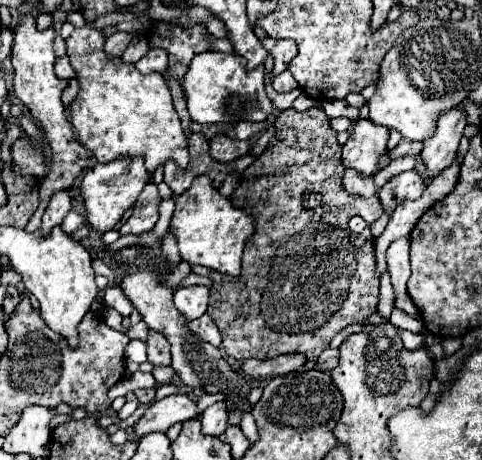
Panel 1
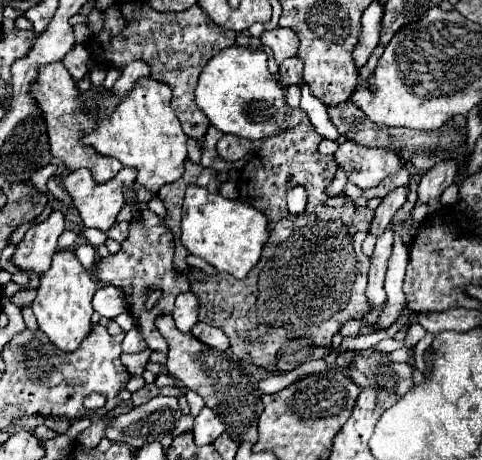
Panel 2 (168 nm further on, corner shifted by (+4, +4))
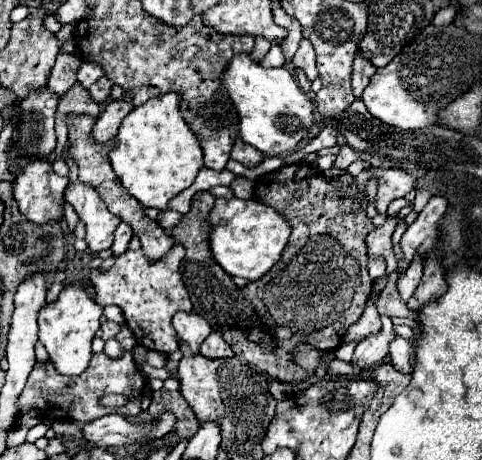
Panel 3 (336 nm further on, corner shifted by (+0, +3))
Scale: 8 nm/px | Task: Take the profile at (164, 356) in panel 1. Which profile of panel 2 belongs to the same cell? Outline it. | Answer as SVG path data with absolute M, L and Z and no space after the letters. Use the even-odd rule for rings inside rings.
M148 209L148 211L142 211L142 221L130 221L130 235L122 241L122 249L116 255L108 255L106 259L100 259L92 269L98 281L120 287L124 291L128 311L134 317L136 327L144 335L146 345L152 351L162 351L162 353L168 351L168 343L162 339L154 321L160 315L170 315L176 295L188 291L188 279L174 271L172 257L174 257L174 235L168 231L164 221ZM156 289L162 291L162 295L152 309L146 309L146 301L150 293Z

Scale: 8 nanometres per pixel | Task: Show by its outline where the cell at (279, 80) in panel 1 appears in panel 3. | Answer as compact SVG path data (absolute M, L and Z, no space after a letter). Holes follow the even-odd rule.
M306 40L300 42L300 48L298 48L296 56L292 58L292 64L296 66L296 70L302 70L308 80L316 80L316 78L318 78L314 48L312 48L310 42L306 42Z

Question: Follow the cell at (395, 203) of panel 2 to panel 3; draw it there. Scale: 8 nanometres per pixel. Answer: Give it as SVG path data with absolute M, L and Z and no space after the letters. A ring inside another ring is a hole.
M388 216L386 222L378 228L374 228L366 238L368 256L384 256L386 264L388 264L388 274L392 274L398 268L398 260L392 250L392 232L394 232L396 224L398 224L398 216Z

